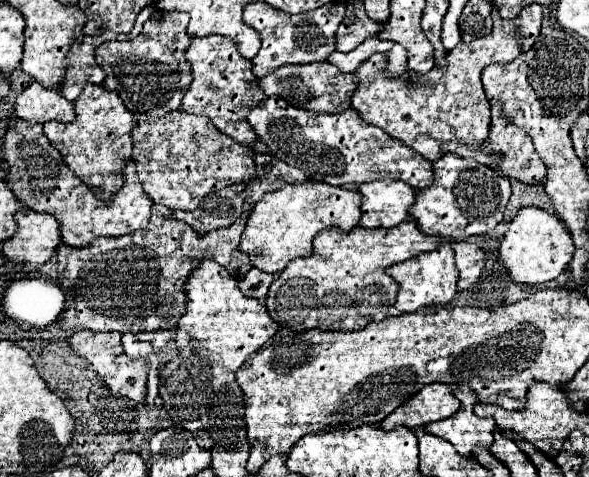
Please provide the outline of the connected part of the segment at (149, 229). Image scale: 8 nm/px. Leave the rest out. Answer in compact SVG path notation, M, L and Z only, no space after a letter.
M153 205L149 225L143 231L135 231L123 237L99 237L85 249L75 249L61 243L57 247L57 265L59 265L59 283L67 297L67 307L61 313L63 329L91 329L91 331L119 331L119 333L139 333L139 331L157 331L157 329L175 329L181 319L187 303L185 283L191 271L205 259L217 259L221 267L229 271L231 277L243 279L251 269L247 253L239 251L239 237L247 223L247 215L241 215L231 227L211 231L207 235L197 235L187 223L171 217L171 209Z

